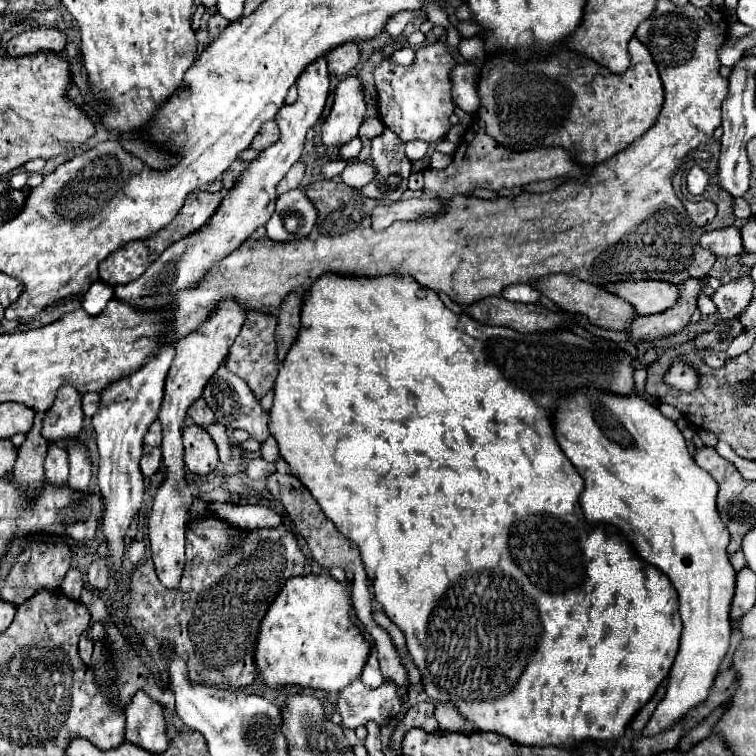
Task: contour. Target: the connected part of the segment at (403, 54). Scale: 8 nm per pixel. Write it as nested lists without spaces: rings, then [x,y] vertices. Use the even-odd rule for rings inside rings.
[[[400,48],[390,56],[390,60],[396,62],[398,66],[408,66],[414,62],[414,56],[416,56],[416,52],[412,48]]]

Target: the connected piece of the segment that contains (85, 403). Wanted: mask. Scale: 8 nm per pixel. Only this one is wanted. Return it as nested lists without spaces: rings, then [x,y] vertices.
[[[88,392],[82,396],[82,410],[84,410],[84,416],[94,416],[100,408],[100,394],[98,392]]]

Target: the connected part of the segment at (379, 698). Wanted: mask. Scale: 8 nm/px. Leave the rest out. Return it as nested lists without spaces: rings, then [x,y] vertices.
[[[360,678],[350,682],[338,692],[338,712],[342,716],[342,728],[356,730],[366,720],[374,720],[380,726],[390,724],[390,720],[402,710],[406,698],[396,694],[396,684],[384,681],[377,689],[362,686]]]

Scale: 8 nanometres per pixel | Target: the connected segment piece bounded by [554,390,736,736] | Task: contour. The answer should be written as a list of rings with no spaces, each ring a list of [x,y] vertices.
[[[598,390],[578,392],[572,398],[560,402],[558,414],[554,416],[554,426],[558,444],[584,478],[586,488],[582,492],[580,506],[586,520],[614,526],[624,538],[632,542],[632,548],[644,562],[656,566],[670,578],[680,598],[678,604],[684,622],[680,650],[668,676],[666,694],[642,730],[644,736],[656,736],[678,724],[692,708],[706,702],[708,692],[714,686],[718,666],[730,648],[730,602],[736,590],[736,570],[732,568],[726,552],[730,544],[730,532],[720,522],[720,514],[716,510],[718,484],[692,460],[678,426],[670,418],[662,416],[658,408],[650,406],[638,396],[626,398],[614,394],[598,394]]]

